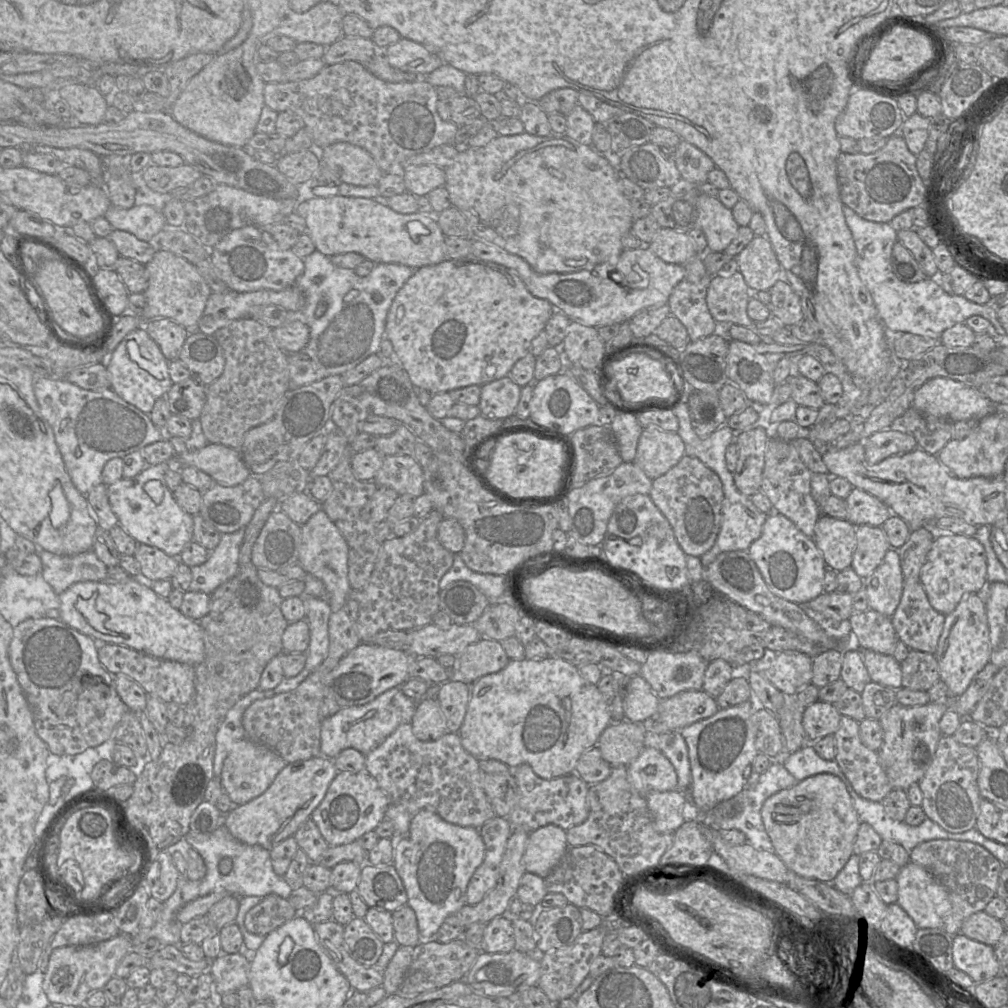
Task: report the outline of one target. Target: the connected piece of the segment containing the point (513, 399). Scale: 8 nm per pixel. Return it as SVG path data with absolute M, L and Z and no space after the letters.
M510 375L482 385L479 405L470 406L470 418L482 414L490 419L505 419L514 415L521 388Z

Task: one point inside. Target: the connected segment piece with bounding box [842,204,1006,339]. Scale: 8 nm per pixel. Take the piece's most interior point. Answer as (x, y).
(923, 308)

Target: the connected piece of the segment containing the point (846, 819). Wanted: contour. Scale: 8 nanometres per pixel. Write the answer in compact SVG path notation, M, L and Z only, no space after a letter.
M819 773L798 781L793 787L781 790L770 797L768 797L761 807L761 818L765 830L773 844L774 852L784 862L787 868L792 872L808 879L816 879L822 882L831 882L838 872L844 867L849 857L853 853L853 843L855 841L859 825L861 823L856 810L853 806L852 799L847 792L844 783L831 773Z

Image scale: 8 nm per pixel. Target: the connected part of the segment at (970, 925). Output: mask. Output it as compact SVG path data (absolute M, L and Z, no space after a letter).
M984 910L967 917L960 933L978 942L994 947L1005 932L1002 921L988 915Z

